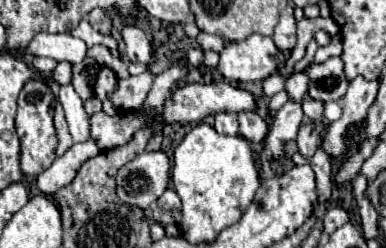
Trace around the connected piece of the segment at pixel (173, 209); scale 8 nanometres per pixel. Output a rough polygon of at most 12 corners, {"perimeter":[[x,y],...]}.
{"perimeter":[[166,189],[152,203],[152,219],[160,225],[180,223],[182,201]]}

